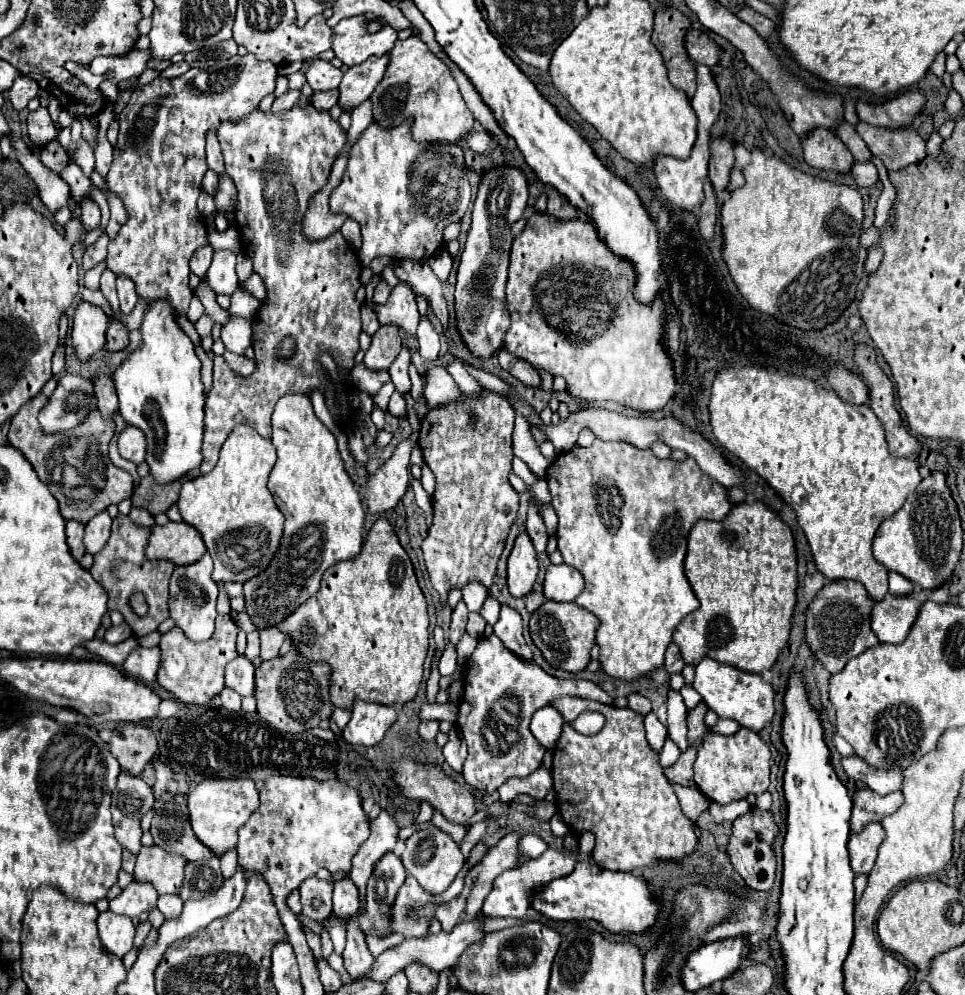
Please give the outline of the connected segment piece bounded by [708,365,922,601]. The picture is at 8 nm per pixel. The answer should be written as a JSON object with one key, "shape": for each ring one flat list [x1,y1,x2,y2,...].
{"shape":[[758,365,722,369,712,383,708,409,712,413,710,423,718,443,768,481,796,511,818,571,830,581,856,579,864,583,870,597,880,601,888,593,888,571,872,555,874,533,880,527,882,517,888,517,902,507,906,495,918,487,922,477,916,459,890,455,882,425,874,411,866,403,858,407,846,403,834,391,828,393,812,379,778,373,776,369]]}

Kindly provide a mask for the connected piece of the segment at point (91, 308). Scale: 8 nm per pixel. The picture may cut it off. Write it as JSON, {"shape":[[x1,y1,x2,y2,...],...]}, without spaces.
{"shape":[[82,301,74,313,72,325,72,341,80,361,86,361,90,355,104,349,106,329,108,315,100,307]]}

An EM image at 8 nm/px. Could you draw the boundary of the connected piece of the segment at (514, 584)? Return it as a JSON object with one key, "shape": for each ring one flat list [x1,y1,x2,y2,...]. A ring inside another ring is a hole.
{"shape":[[526,531,516,537,514,549,508,557,508,589,514,597,524,597,530,593,538,575,536,551,530,543]]}

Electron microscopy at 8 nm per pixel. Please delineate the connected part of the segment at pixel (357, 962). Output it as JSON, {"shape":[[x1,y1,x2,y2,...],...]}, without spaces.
{"shape":[[352,919,346,925,346,933,348,933,348,941,344,949,344,967,352,979,360,979,366,973,370,973,370,967,374,965,374,955,370,953,364,941,364,933,358,927,356,919]]}

